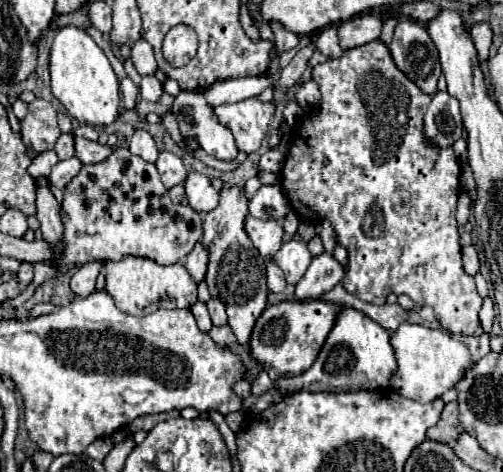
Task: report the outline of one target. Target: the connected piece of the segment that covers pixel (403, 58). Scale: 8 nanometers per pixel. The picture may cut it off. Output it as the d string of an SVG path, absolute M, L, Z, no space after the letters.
M402 19L394 31L390 51L402 73L406 73L424 93L436 93L442 67L438 61L436 45L420 23Z

